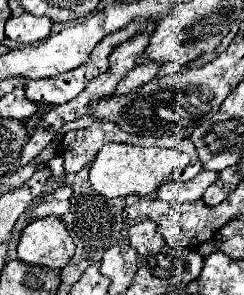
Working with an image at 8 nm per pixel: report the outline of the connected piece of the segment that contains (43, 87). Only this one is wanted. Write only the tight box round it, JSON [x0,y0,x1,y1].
[24,21,154,105]

